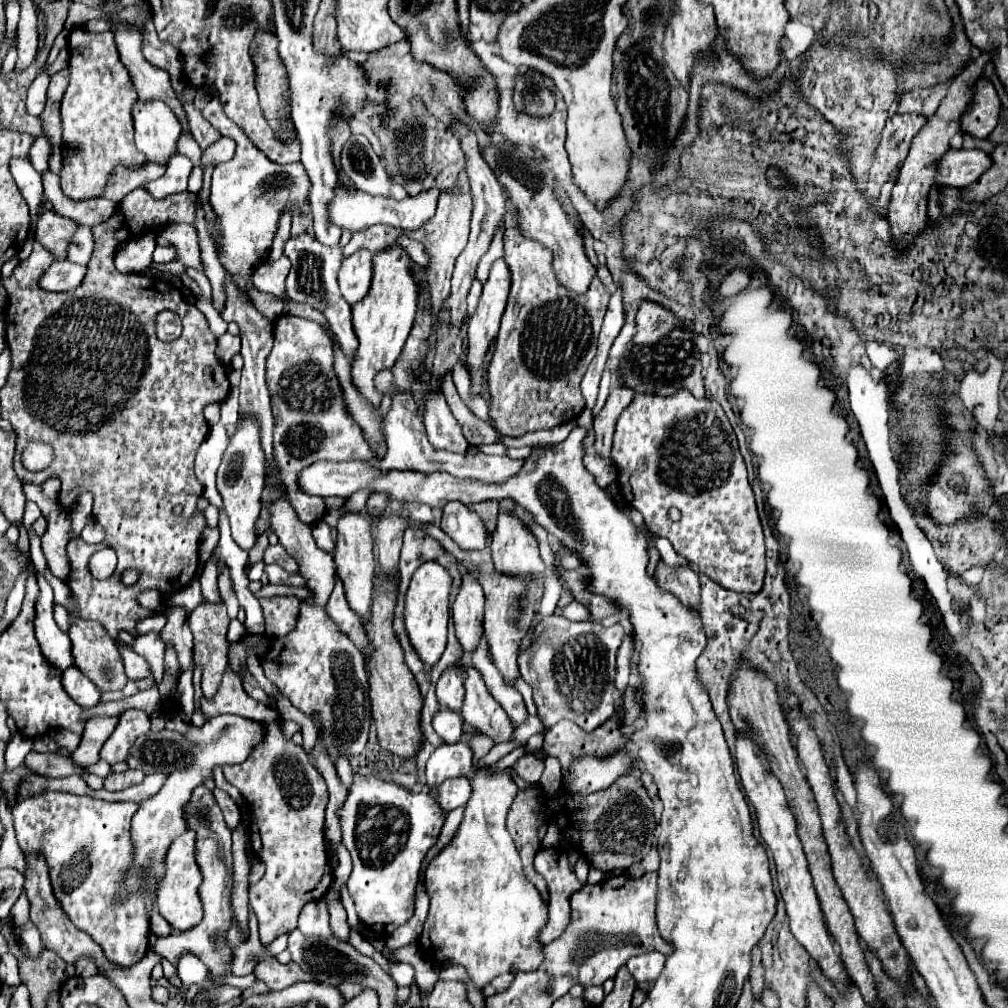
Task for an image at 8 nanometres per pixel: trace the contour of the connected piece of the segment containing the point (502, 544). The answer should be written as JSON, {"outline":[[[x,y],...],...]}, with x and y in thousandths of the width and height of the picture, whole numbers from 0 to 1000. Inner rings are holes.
{"outline":[[[496,508],[486,544],[490,560],[498,567],[516,571],[540,571],[542,567],[532,532],[510,508]]]}

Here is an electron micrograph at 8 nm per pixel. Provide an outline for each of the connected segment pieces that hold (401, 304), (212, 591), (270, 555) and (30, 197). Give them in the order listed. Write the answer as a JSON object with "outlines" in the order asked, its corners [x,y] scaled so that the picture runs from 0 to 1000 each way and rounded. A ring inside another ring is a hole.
{"outlines":[[[[385,246],[371,252],[371,274],[367,290],[361,298],[349,304],[349,325],[355,335],[355,347],[351,351],[351,359],[347,363],[349,381],[363,395],[363,399],[371,405],[377,403],[379,391],[373,387],[371,373],[379,367],[387,367],[395,357],[405,329],[409,325],[415,286],[411,276],[405,270],[405,262],[409,258],[397,246]]],[[[210,554],[206,556],[206,563],[202,563],[198,571],[198,583],[200,583],[202,597],[220,597],[214,573],[216,573],[216,554]]],[[[274,540],[274,542],[266,542],[264,548],[262,548],[261,556],[264,560],[278,560],[284,567],[290,567],[290,569],[296,567],[296,560],[294,560],[294,556],[292,556],[292,554],[278,542],[278,540]]],[[[13,157],[10,160],[10,170],[29,205],[31,224],[28,236],[32,236],[43,195],[42,178],[27,158]]]]}

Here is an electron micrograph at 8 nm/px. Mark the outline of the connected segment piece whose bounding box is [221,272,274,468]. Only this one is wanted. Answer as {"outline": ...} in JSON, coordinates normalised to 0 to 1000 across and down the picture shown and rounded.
{"outline":[[[224,270],[224,292],[226,292],[226,298],[224,298],[224,306],[219,313],[226,320],[236,321],[238,335],[240,335],[238,353],[242,355],[242,365],[240,365],[240,377],[238,377],[238,413],[244,413],[244,411],[254,413],[258,421],[258,429],[260,429],[260,446],[264,450],[264,464],[270,464],[268,452],[270,452],[272,415],[268,409],[268,391],[264,385],[264,355],[270,347],[270,321],[254,306],[248,306],[248,302],[244,302],[244,294],[240,294],[236,286],[228,282],[228,270]]]}

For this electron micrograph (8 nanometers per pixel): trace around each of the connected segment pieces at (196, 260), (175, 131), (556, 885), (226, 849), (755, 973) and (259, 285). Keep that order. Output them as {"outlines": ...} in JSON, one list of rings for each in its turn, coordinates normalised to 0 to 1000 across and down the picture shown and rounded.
{"outlines":[[[[170,220],[165,228],[161,230],[161,234],[169,240],[173,240],[177,256],[165,262],[151,262],[161,272],[164,270],[179,271],[183,270],[184,266],[191,265],[199,270],[202,270],[202,265],[198,258],[198,245],[194,229],[191,224],[185,221]]],[[[135,99],[131,105],[131,121],[135,147],[145,153],[149,161],[165,163],[165,159],[175,153],[181,123],[163,101]]],[[[537,841],[530,851],[530,861],[534,867],[542,871],[543,880],[546,883],[544,915],[534,927],[534,933],[538,937],[548,935],[560,925],[562,917],[565,915],[565,907],[563,907],[565,887],[577,881],[577,875],[571,871],[563,855],[563,847],[556,846],[552,841]]],[[[196,780],[190,784],[188,796],[183,800],[183,812],[185,812],[187,821],[194,825],[194,857],[200,865],[200,877],[196,881],[196,889],[200,895],[202,911],[190,923],[173,925],[167,931],[155,933],[151,938],[151,944],[157,944],[157,948],[165,950],[167,954],[177,954],[179,946],[183,946],[183,944],[192,946],[194,950],[198,950],[204,956],[208,970],[216,972],[216,970],[228,966],[228,954],[232,950],[232,942],[224,938],[224,925],[228,921],[228,915],[232,913],[232,901],[230,901],[232,861],[230,861],[230,845],[228,845],[230,825],[224,821],[220,804],[216,802],[212,788],[202,780]]],[[[748,958],[744,962],[744,976],[746,976],[746,986],[750,992],[756,990],[756,984],[760,980],[760,970],[758,970],[758,960],[756,958]]],[[[282,254],[272,260],[266,258],[254,266],[250,274],[250,282],[258,290],[278,294],[282,290],[282,278],[286,270],[288,270],[288,260]]]]}

